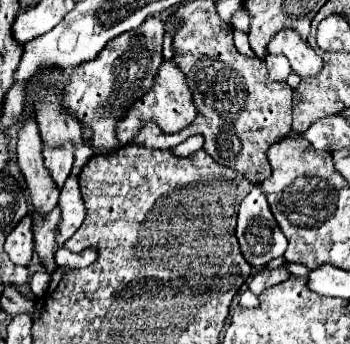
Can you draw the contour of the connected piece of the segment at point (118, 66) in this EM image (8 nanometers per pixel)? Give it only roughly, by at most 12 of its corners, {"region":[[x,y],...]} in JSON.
{"region":[[148,17],[74,69],[64,107],[92,125],[92,147],[120,145],[116,119],[164,61]]}

